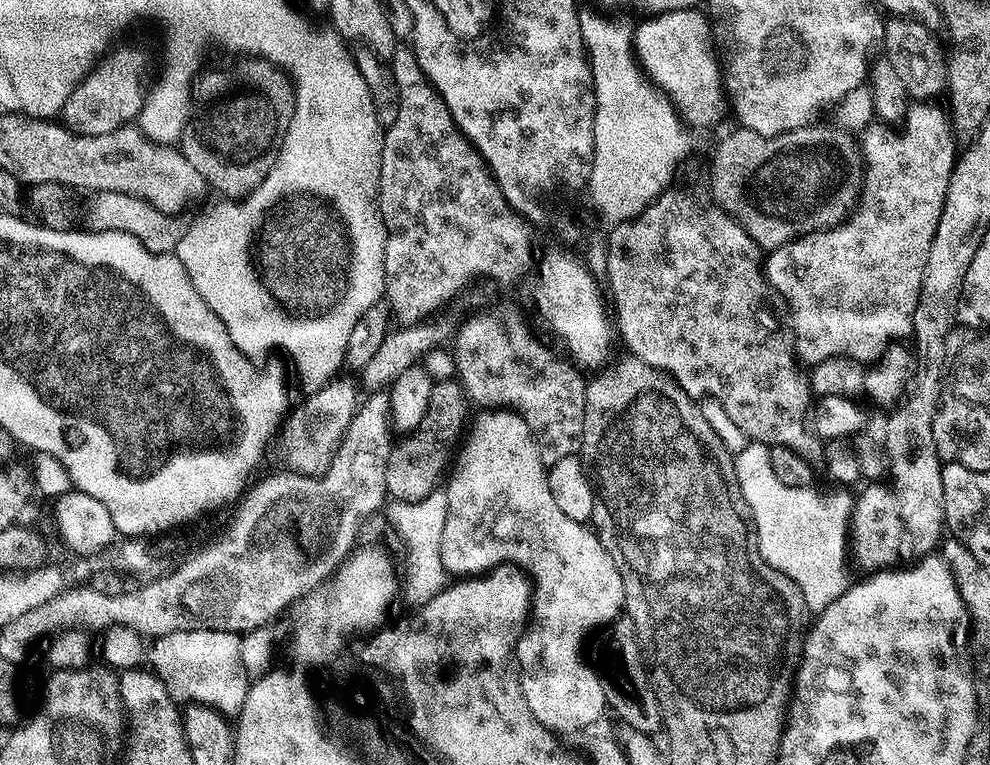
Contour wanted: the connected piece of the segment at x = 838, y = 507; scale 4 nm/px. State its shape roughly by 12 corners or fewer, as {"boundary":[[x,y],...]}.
{"boundary":[[734,456],[759,559],[819,614],[850,586],[853,493]]}

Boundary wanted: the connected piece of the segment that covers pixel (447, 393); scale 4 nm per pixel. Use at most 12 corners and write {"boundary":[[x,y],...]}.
{"boundary":[[455,379],[433,383],[421,424],[390,450],[393,501],[441,487],[469,419]]}

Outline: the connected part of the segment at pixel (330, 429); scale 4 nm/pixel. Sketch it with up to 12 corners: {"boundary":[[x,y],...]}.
{"boundary":[[333,379],[287,413],[272,444],[288,476],[328,472],[357,412]]}

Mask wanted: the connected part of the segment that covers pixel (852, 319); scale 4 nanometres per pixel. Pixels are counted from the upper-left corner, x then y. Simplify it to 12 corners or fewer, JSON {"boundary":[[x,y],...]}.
{"boundary":[[949,117],[863,130],[848,220],[767,253],[796,355],[912,335],[958,157]]}

